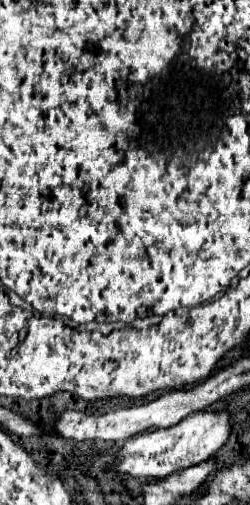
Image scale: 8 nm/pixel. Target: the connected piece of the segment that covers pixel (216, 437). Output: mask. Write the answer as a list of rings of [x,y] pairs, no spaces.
[[[195,412],[181,420],[177,426],[167,430],[155,430],[129,438],[125,446],[117,452],[113,470],[119,474],[129,474],[133,478],[165,478],[173,472],[197,466],[209,460],[229,438],[231,420],[227,412]]]

